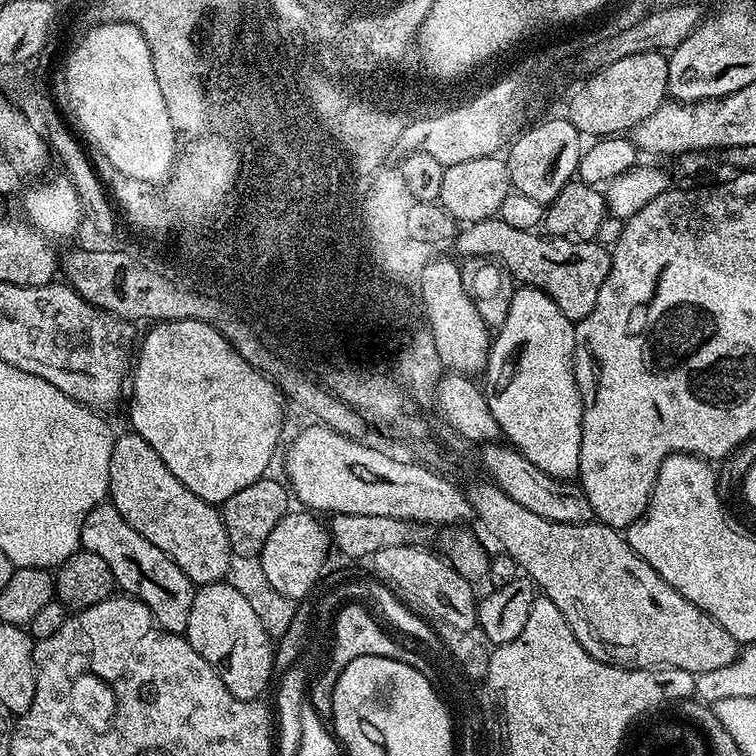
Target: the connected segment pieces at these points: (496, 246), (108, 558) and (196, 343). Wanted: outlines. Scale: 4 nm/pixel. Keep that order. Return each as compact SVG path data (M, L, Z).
M500 219L465 223L454 237L461 257L486 256L495 260L517 285L537 288L546 293L568 320L578 322L586 318L586 314L594 310L594 302L598 302L598 290L602 290L602 282L606 282L608 271L612 269L609 249L599 248L596 240L565 240L539 231L527 232Z
M111 502L99 504L86 514L86 522L82 522L80 548L98 554L98 558L110 566L115 587L143 602L161 628L168 632L187 633L194 595L191 578L166 553L158 550L154 542L142 538L142 534L138 534L122 514L118 514Z
M162 320L153 323L149 328L152 329L145 334L144 341L140 344L140 353L134 356L134 367L130 372L132 405L128 408L128 416L132 419L131 431L141 436L146 442L150 442L150 446L154 446L162 462L166 462L170 474L174 474L174 478L178 478L182 486L198 494L198 498L202 498L207 504L223 505L224 500L230 498L230 494L238 494L242 486L250 486L250 482L261 479L267 473L264 471L267 470L268 463L272 460L272 451L275 450L276 443L280 440L280 427L283 426L284 420L286 421L286 401L280 395L280 389L263 372L250 367L218 329L212 326L204 328L204 322L197 320Z

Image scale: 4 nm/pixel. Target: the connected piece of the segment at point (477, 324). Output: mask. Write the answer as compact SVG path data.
M433 259L427 267L426 278L422 282L419 303L424 308L424 316L428 319L428 328L432 331L432 344L435 356L445 367L460 371L460 374L474 374L488 360L490 347L490 329L482 322L478 310L474 310L474 302L462 290L460 264L457 261Z

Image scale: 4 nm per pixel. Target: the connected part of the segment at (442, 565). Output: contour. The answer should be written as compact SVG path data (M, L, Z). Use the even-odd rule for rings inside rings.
M413 543L404 545L390 546L390 548L382 548L372 556L372 563L378 573L379 579L386 584L396 597L404 602L410 600L416 606L420 606L424 612L437 612L440 620L450 622L450 626L458 626L458 630L466 630L472 632L477 627L477 603L478 593L476 594L473 581L462 578L462 574L458 574L458 570L452 567L447 559L441 555L434 556L432 553L420 548L414 547Z

